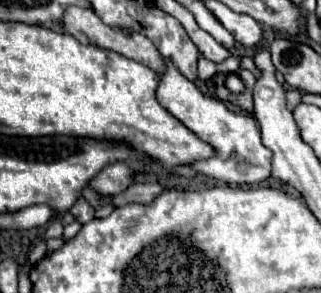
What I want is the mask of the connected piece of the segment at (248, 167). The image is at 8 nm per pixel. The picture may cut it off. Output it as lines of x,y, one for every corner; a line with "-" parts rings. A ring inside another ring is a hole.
163,58
163,62
165,62
165,72
161,74
157,100
191,132
195,132
201,140
205,140
217,150
213,158
193,162
191,168
225,184
259,184
267,180
271,176
271,150
267,150
261,144
261,132
255,118
251,114
243,114
227,108
221,100
213,96
205,96
191,80
187,80
173,66
169,58

